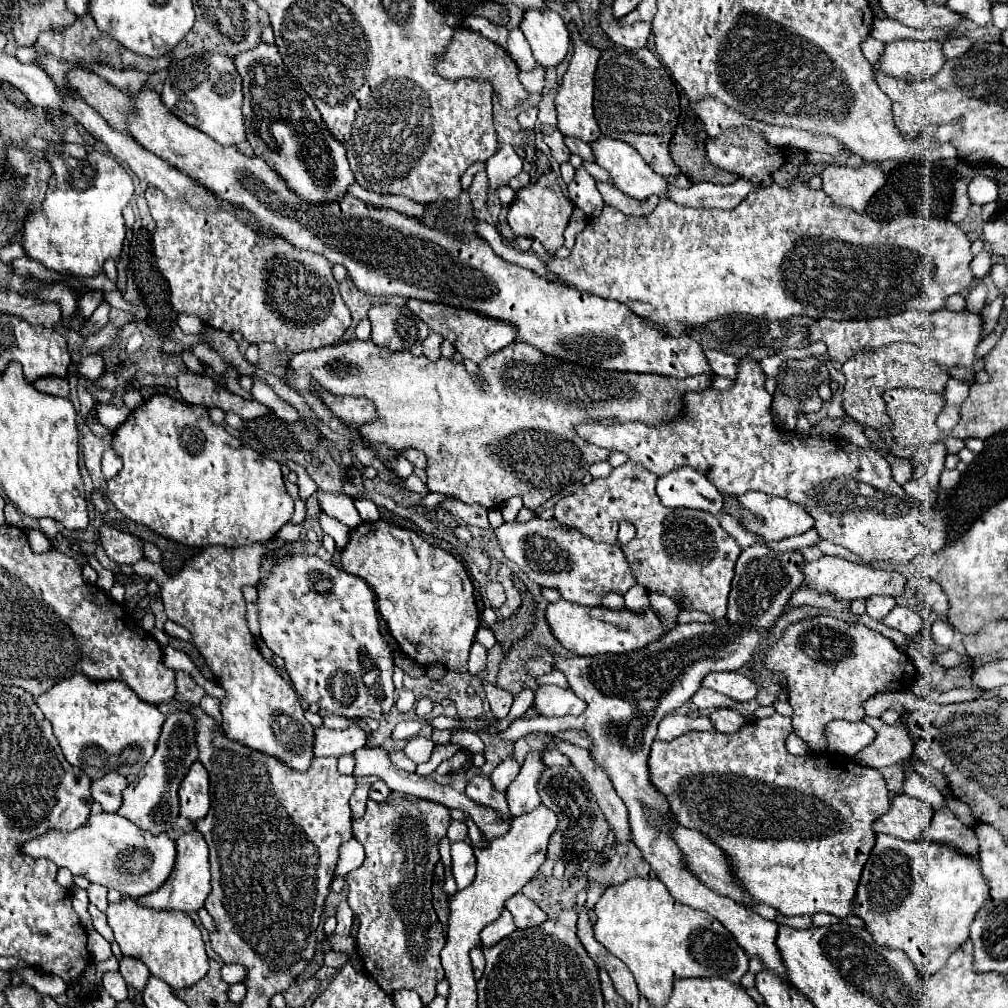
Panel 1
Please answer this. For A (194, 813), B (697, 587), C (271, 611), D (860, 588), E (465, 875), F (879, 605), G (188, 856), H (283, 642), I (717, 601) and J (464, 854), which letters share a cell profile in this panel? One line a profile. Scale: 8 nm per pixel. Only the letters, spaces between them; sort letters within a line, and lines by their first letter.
A
B I
C H
D
E J
F
G

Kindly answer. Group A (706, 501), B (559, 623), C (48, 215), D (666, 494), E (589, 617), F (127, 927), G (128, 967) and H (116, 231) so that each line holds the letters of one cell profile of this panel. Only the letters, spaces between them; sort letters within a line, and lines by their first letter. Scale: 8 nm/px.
A D
B E
C H
F
G

